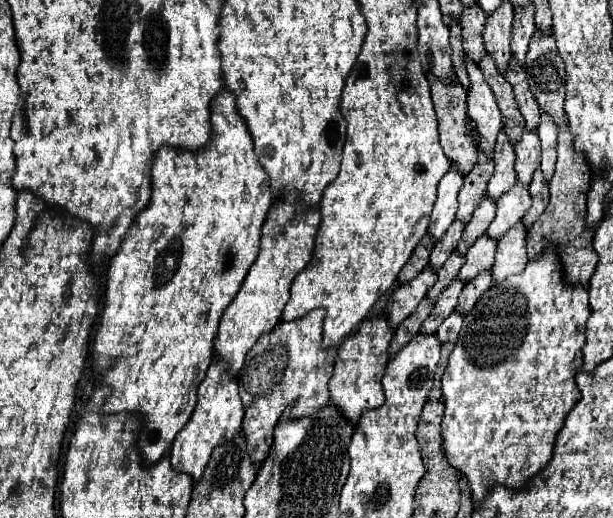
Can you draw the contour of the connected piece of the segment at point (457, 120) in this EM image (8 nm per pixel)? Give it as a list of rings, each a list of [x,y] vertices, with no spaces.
[[[428,73],[426,77],[432,87],[432,101],[434,101],[436,115],[438,115],[440,145],[442,145],[446,157],[450,161],[454,161],[458,165],[458,169],[462,169],[462,173],[466,175],[474,167],[474,161],[476,161],[476,147],[466,133],[466,89],[462,85],[458,85],[460,81],[456,77],[450,77],[446,81],[434,77],[432,73]]]

